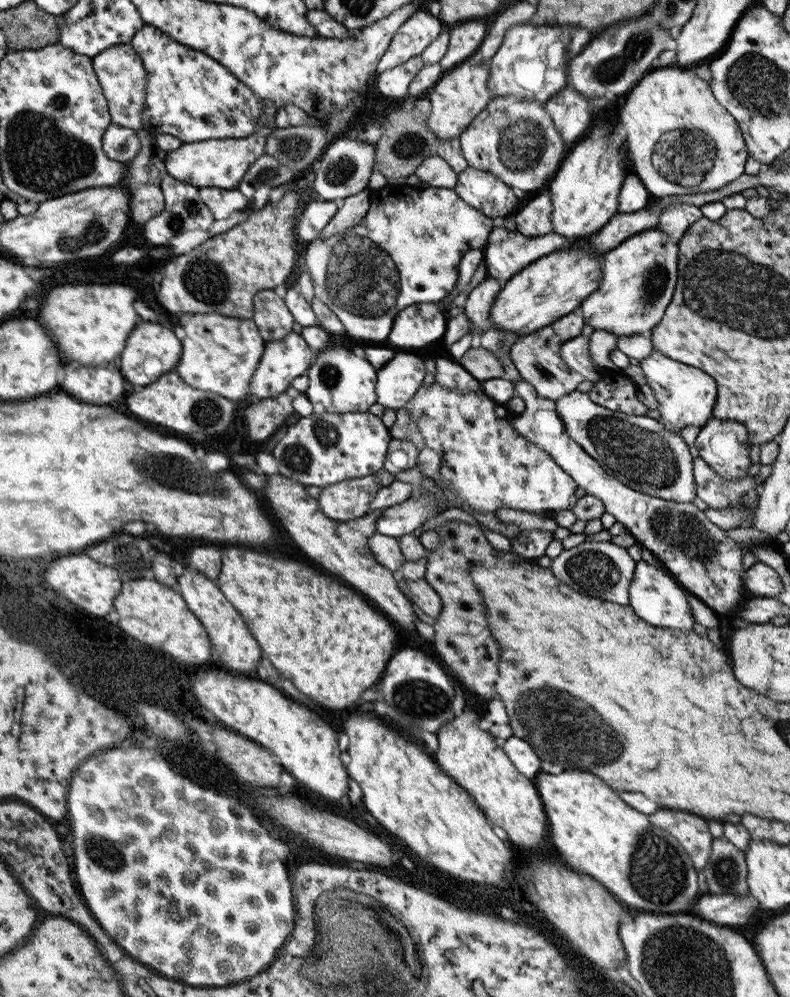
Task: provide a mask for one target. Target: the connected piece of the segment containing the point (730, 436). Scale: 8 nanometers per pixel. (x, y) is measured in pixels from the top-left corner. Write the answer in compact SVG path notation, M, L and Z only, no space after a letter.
M709 418L709 421L700 429L693 447L698 449L698 454L704 462L710 466L716 474L724 480L736 482L749 476L748 467L751 465L750 449L751 442L746 426L742 422Z

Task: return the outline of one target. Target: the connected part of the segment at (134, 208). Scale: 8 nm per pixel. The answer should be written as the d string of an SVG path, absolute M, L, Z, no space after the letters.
M144 183L137 186L130 195L130 218L141 227L164 210L165 198L158 185Z

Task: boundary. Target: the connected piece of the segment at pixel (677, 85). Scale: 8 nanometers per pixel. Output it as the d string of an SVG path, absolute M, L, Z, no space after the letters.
M655 67L648 71L626 94L626 102L620 114L620 122L626 127L625 143L631 152L631 160L636 168L637 178L644 184L646 190L652 197L664 197L671 195L691 195L698 193L714 192L719 188L728 186L736 179L745 174L746 160L748 160L749 152L747 151L746 142L742 132L740 131L737 121L728 113L714 98L709 82L703 81L694 68L685 69L684 67Z

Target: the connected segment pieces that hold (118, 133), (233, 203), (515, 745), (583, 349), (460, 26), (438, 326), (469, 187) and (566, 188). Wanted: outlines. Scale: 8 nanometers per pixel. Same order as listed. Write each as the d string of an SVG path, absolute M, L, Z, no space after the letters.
M110 123L102 137L102 148L108 158L127 163L141 149L141 141L137 131Z
M218 187L199 188L202 202L210 209L215 220L228 218L234 210L244 211L251 207L252 199L237 189L226 190Z
M510 736L501 743L503 751L508 755L508 758L513 762L514 766L530 780L534 780L535 776L541 771L540 758L528 742Z
M582 334L570 340L563 341L561 357L570 368L580 373L585 380L591 380L595 383L604 374L600 367L592 360L589 349L589 337Z
M466 21L449 26L449 45L439 62L444 72L457 67L474 55L485 34L484 22Z
M438 303L406 306L395 314L387 336L390 344L422 353L435 343L442 343L448 315Z
M468 165L458 173L456 194L470 206L495 221L514 214L521 206L520 195L498 177Z
M594 124L574 148L567 149L565 157L545 190L553 204L553 230L567 239L584 239L598 232L619 212L619 194L627 176L625 151L610 147L610 130L605 124Z

